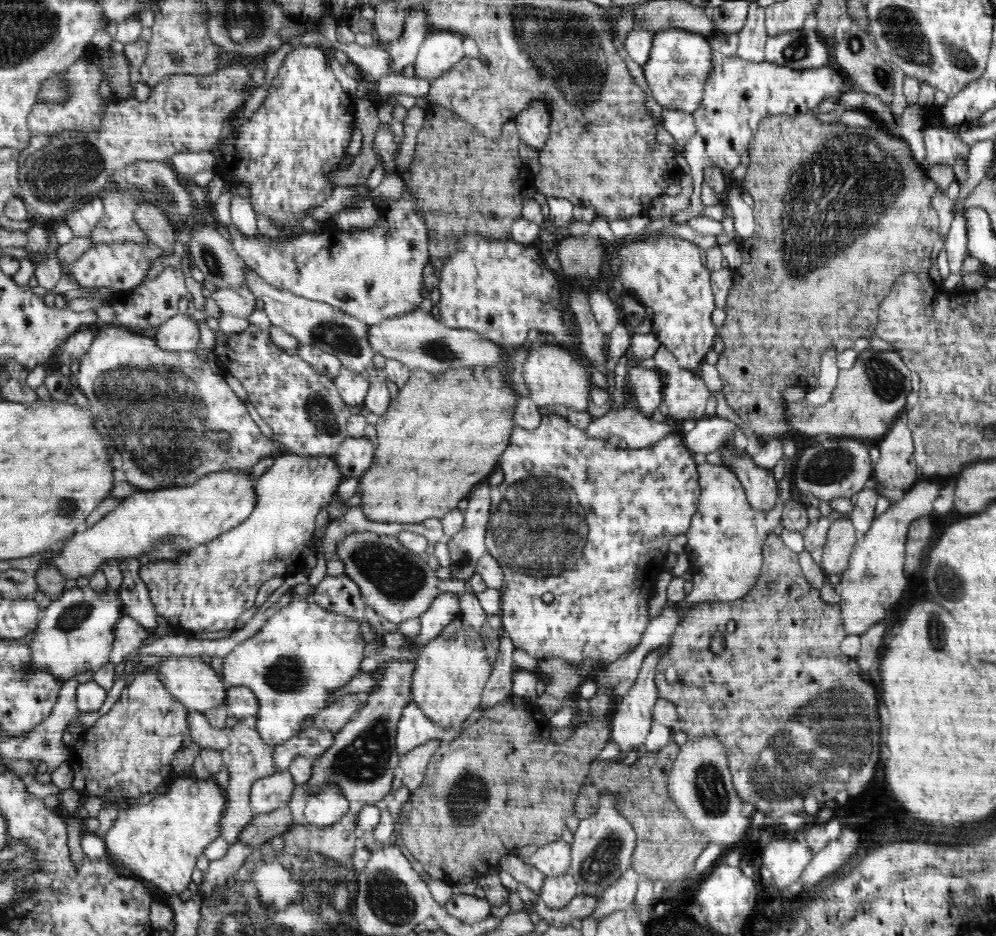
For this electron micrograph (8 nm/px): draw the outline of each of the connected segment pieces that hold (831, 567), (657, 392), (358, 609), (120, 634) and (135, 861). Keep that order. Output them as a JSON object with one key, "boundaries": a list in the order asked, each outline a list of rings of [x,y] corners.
{"boundaries":[[[[840,518],[828,528],[828,536],[823,544],[820,566],[826,576],[842,574],[848,568],[848,561],[857,542],[856,527],[849,518]]],[[[639,362],[628,363],[626,371],[626,384],[633,395],[633,402],[644,416],[651,418],[654,409],[662,404],[663,373],[657,368],[646,369]]],[[[326,574],[315,588],[314,602],[331,614],[353,618],[361,624],[361,634],[366,644],[377,638],[377,630],[366,619],[364,605],[359,587],[346,574],[331,576]]],[[[124,615],[115,624],[115,639],[110,662],[120,667],[136,649],[144,644],[144,640],[151,638],[151,632],[128,615]]],[[[213,774],[206,780],[193,779],[188,775],[180,776],[172,781],[165,794],[155,796],[148,804],[122,809],[118,812],[114,824],[102,840],[108,859],[120,868],[142,879],[152,889],[154,886],[164,890],[164,896],[178,895],[188,888],[192,882],[192,873],[196,870],[196,860],[204,854],[204,848],[220,836],[220,820],[226,810],[226,791],[220,788]]]]}

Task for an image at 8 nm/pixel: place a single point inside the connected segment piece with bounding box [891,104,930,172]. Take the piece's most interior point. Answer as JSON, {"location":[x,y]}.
{"location":[910,125]}

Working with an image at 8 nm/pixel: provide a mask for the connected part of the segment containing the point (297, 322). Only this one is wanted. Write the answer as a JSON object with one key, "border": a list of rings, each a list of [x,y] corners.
{"border":[[[246,267],[243,271],[245,284],[256,298],[264,302],[264,310],[272,324],[280,326],[280,329],[296,337],[299,344],[321,348],[324,352],[337,356],[346,368],[367,374],[367,370],[373,365],[374,349],[370,347],[370,341],[368,341],[366,323],[325,302],[313,301],[296,296],[288,290],[277,289],[266,283],[250,267]]]}

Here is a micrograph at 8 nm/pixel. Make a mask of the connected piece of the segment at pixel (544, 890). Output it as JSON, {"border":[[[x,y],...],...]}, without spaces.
{"border":[[[566,873],[544,877],[538,895],[550,910],[562,910],[578,894],[578,882],[574,880],[574,876]]]}

